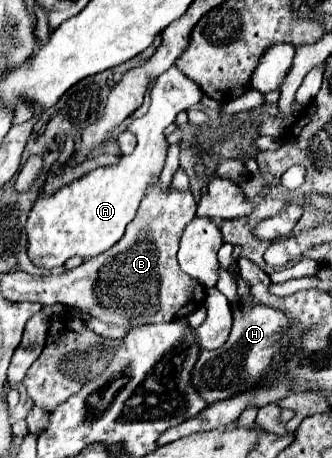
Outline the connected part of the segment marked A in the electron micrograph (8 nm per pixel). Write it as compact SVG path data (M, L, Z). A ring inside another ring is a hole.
M176 65L156 77L150 87L152 101L148 113L128 125L128 131L134 133L138 139L136 151L132 155L124 155L118 165L98 167L88 175L60 187L54 195L36 199L26 223L28 257L32 259L32 263L52 269L64 265L74 255L88 259L114 247L122 239L126 225L136 217L142 199L156 183L156 177L164 167L164 161L168 157L164 129L174 123L180 111L186 111L188 107L200 103L202 95L204 93L200 91L200 87L184 77L184 73L180 73Z

